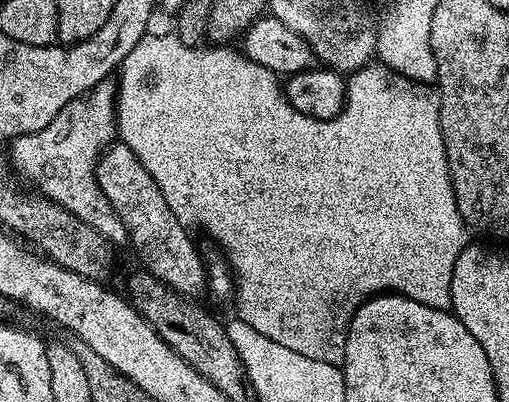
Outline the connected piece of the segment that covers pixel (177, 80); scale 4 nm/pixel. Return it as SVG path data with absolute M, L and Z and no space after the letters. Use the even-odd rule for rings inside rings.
M170 32L160 37L148 35L129 51L129 55L117 70L117 137L133 151L133 155L153 175L153 183L161 187L169 211L192 230L204 229L223 248L233 278L233 301L236 301L237 318L247 328L258 331L267 339L281 344L289 351L331 364L340 364L343 359L343 324L348 311L372 295L400 293L417 303L425 303L434 309L450 310L451 280L457 255L469 244L469 226L463 220L453 195L451 172L447 162L445 143L441 139L439 118L439 94L430 84L411 81L405 75L391 70L385 64L372 63L361 70L363 85L352 84L347 91L343 110L332 121L322 121L301 115L287 102L287 94L280 78L273 71L244 57L242 52L230 53L227 47L193 47L181 43ZM311 161L323 161L323 185L315 181L311 185ZM310 189L319 193L323 189L323 201L311 201L299 205L299 197L307 201Z

